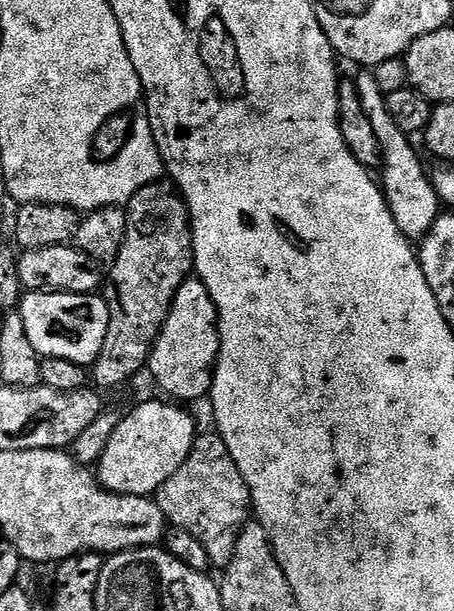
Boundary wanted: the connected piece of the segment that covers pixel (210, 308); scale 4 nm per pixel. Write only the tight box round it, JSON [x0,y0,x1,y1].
[147,276,221,403]

